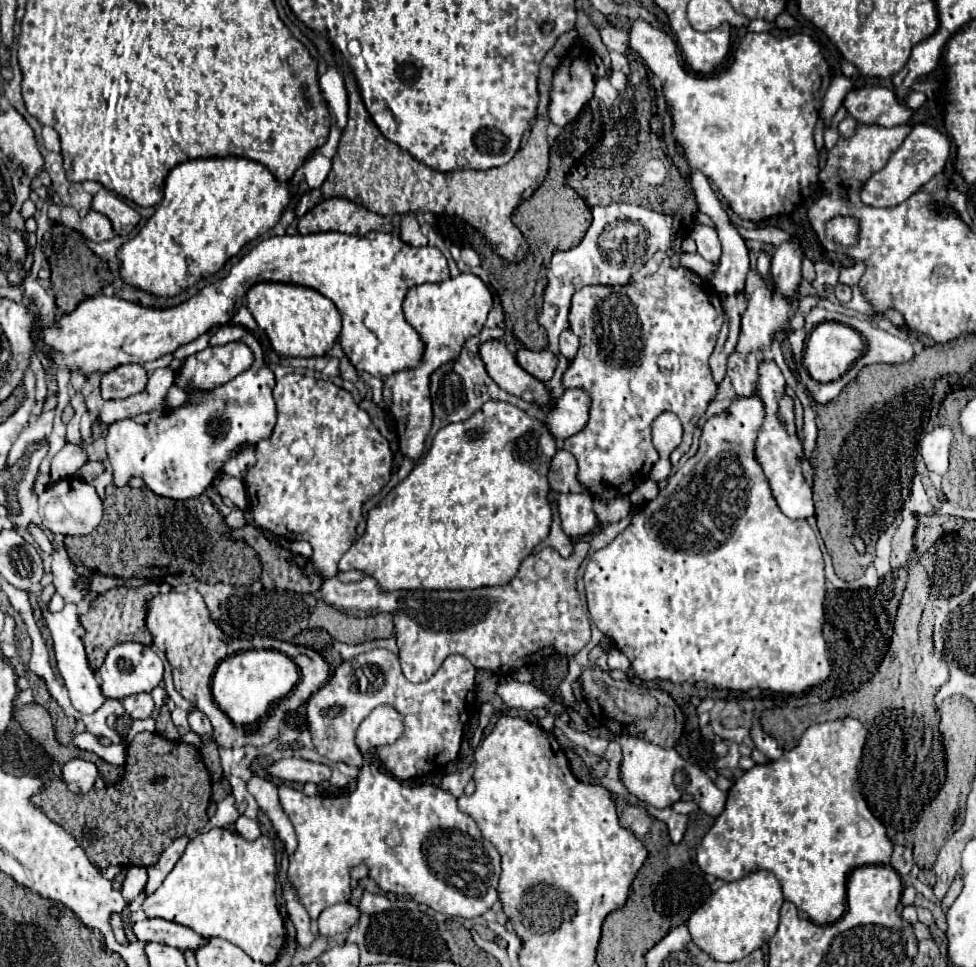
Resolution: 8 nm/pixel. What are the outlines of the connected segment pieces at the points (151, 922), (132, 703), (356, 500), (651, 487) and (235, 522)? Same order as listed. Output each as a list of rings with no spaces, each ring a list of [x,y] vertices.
[[[144,919],[134,925],[134,933],[138,939],[144,939],[146,943],[164,943],[170,947],[178,947],[180,951],[196,951],[202,945],[208,943],[206,937],[194,933],[192,929],[166,921],[166,919]]]
[[[138,693],[122,699],[122,705],[126,713],[130,713],[134,719],[148,719],[154,711],[154,701],[150,693]]]
[[[286,375],[276,381],[274,401],[278,407],[274,433],[270,439],[256,445],[258,461],[244,479],[246,495],[252,505],[252,519],[258,527],[280,537],[310,541],[314,547],[314,567],[322,577],[334,577],[338,573],[340,557],[356,539],[356,525],[362,517],[364,501],[390,481],[394,461],[390,443],[374,427],[370,415],[354,403],[352,395],[332,381],[306,375]]]
[[[646,479],[642,485],[638,485],[628,497],[634,505],[644,505],[648,501],[652,501],[658,495],[658,483],[654,479]]]
[[[234,509],[230,515],[226,515],[226,517],[224,517],[224,521],[226,521],[232,529],[240,529],[240,527],[244,527],[244,525],[246,525],[246,515],[244,515],[244,511]]]

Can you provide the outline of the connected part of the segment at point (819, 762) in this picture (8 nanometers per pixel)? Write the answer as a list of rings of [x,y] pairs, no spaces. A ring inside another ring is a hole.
[[[836,719],[836,721],[826,721],[826,723],[816,723],[810,725],[806,729],[806,733],[800,737],[798,745],[790,751],[784,751],[784,755],[776,761],[764,763],[764,765],[754,765],[752,769],[748,769],[728,791],[728,801],[726,807],[722,811],[722,815],[716,819],[716,823],[712,825],[712,829],[702,837],[700,845],[698,845],[698,865],[704,873],[710,873],[722,881],[736,881],[742,879],[744,875],[748,875],[750,871],[758,871],[758,869],[768,869],[776,875],[776,879],[780,881],[782,889],[784,889],[784,899],[794,903],[800,911],[804,911],[810,921],[818,923],[818,925],[830,925],[836,923],[844,911],[846,911],[846,881],[848,881],[848,873],[854,871],[860,865],[886,865],[890,863],[890,855],[892,855],[892,841],[886,835],[886,827],[874,817],[874,813],[868,809],[860,785],[858,785],[858,765],[860,765],[860,757],[862,757],[862,747],[866,743],[866,729],[858,719]]]

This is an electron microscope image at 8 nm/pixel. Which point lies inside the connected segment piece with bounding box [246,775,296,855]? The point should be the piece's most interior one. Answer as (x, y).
(266, 793)

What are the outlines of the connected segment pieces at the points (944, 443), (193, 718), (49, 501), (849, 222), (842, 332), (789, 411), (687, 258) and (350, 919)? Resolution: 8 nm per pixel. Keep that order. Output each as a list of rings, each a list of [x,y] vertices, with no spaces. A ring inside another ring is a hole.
[[[936,427],[934,431],[926,433],[920,441],[920,453],[928,471],[944,475],[948,471],[948,453],[950,453],[952,431],[948,427]]]
[[[190,707],[190,711],[188,711],[188,723],[190,723],[190,727],[192,727],[192,731],[196,731],[196,733],[200,733],[200,735],[206,735],[208,737],[208,741],[212,741],[212,725],[210,725],[210,721],[208,721],[208,717],[202,713],[202,711],[198,711],[196,707]]]
[[[68,477],[68,479],[60,479],[56,481],[52,487],[48,487],[40,497],[38,503],[43,517],[45,517],[45,527],[54,534],[62,534],[64,536],[82,536],[92,533],[98,523],[102,521],[102,499],[98,497],[96,489],[78,479],[78,477]],[[76,499],[76,505],[74,501]],[[82,505],[90,505],[90,507],[82,507]]]
[[[832,217],[826,223],[826,235],[828,239],[832,239],[834,243],[840,243],[844,247],[852,247],[858,241],[858,233],[860,233],[860,223],[854,217]]]
[[[824,321],[808,337],[808,343],[804,347],[804,365],[810,371],[812,379],[820,383],[830,383],[832,379],[838,379],[848,371],[848,367],[864,353],[864,341],[860,339],[858,331],[852,331],[852,327],[842,327],[842,323],[836,321]]]
[[[780,395],[778,399],[778,419],[782,421],[784,429],[788,435],[796,435],[796,425],[794,425],[794,399],[790,395]]]
[[[682,253],[682,255],[680,255],[680,263],[682,263],[686,269],[694,271],[696,275],[700,275],[700,277],[712,279],[712,275],[714,275],[714,265],[708,263],[708,261],[704,261],[698,253]]]
[[[348,901],[344,903],[336,903],[326,907],[320,917],[318,917],[318,929],[322,937],[334,937],[340,935],[344,931],[348,931],[350,927],[354,927],[360,919],[360,909]]]

